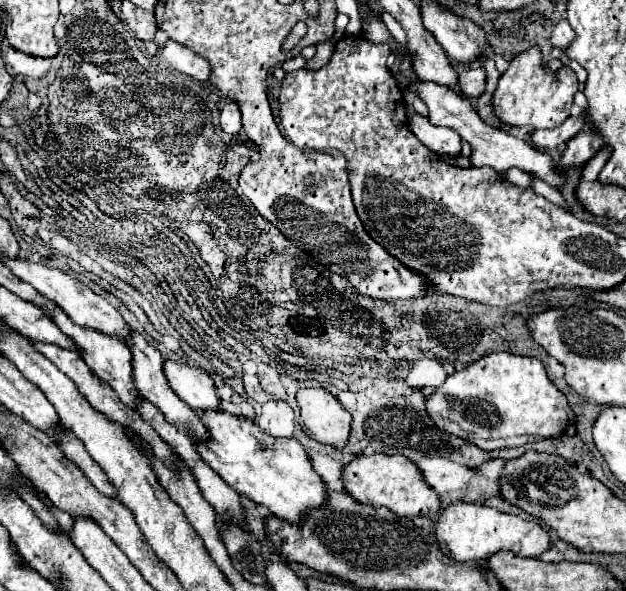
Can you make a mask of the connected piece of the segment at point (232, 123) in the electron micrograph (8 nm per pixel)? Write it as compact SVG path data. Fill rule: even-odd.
M232 101L232 103L226 103L226 105L222 107L222 113L220 113L220 127L222 127L224 133L230 133L230 135L239 133L242 129L240 107L238 107L234 101Z

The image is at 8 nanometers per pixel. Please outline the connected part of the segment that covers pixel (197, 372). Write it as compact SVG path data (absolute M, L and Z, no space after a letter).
M164 361L164 375L172 391L194 411L220 409L214 381L206 371L178 361Z

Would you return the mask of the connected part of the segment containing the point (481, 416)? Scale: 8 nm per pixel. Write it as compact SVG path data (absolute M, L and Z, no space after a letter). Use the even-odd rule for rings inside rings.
M490 353L476 363L448 375L430 397L426 411L444 433L466 439L484 451L516 447L520 443L508 437L558 437L574 423L574 413L546 375L544 365L532 357L512 353Z

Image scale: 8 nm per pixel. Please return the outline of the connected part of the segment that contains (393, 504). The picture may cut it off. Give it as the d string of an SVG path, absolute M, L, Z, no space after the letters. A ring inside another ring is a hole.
M360 455L342 469L342 483L348 495L372 507L388 507L400 517L430 515L440 511L440 499L434 489L422 479L414 461L404 455Z

